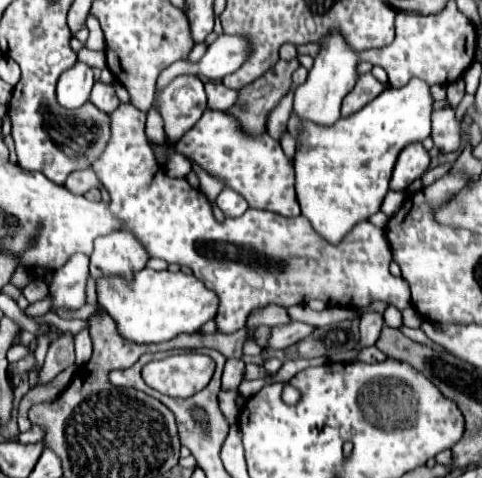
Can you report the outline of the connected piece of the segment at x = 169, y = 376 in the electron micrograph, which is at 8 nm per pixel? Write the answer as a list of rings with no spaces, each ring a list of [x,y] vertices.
[[[181,353],[143,367],[143,381],[169,397],[191,397],[201,391],[215,371],[209,355]]]

